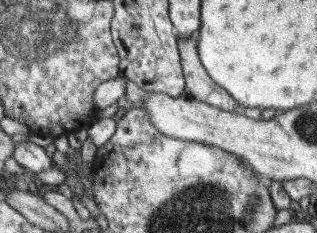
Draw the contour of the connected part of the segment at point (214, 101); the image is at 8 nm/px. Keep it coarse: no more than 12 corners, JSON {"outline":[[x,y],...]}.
{"outline":[[194,33],[180,42],[186,95],[252,119],[279,114],[248,108],[220,88],[200,62]]}

